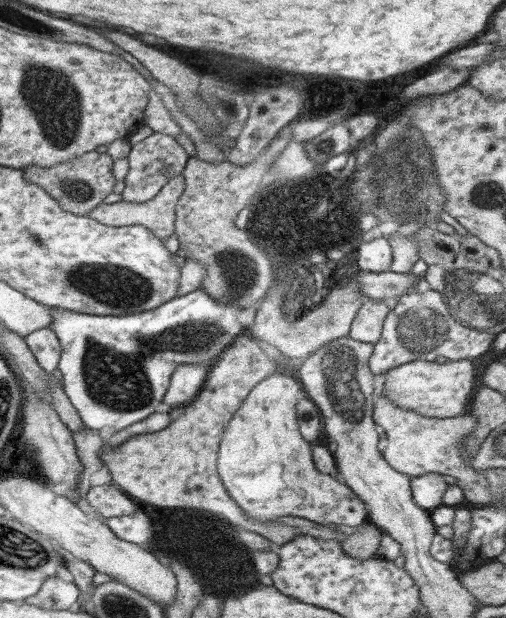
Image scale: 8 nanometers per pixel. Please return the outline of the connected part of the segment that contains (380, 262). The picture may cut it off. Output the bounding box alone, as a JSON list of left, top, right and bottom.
[354,237,392,272]

